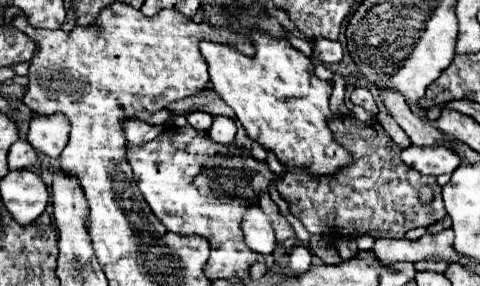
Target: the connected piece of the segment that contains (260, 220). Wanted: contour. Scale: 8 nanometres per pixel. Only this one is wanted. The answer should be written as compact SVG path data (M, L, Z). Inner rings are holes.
M259 206L249 208L249 212L243 218L241 230L245 234L245 244L253 252L259 252L263 256L273 254L273 250L277 246L275 232L273 232L273 226L271 226L269 218L259 210Z

